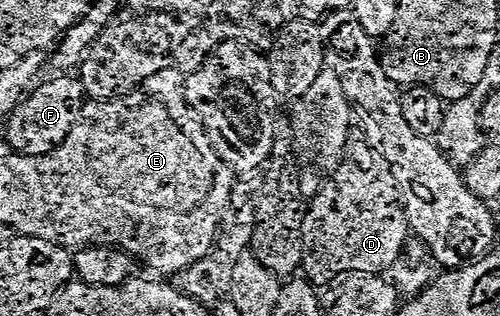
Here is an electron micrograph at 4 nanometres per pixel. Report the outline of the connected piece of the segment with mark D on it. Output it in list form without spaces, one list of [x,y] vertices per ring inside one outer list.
[[[341,161],[334,166],[331,178],[324,180],[320,184],[318,193],[310,198],[309,204],[306,206],[303,215],[303,263],[301,266],[302,272],[305,274],[306,280],[310,281],[316,287],[327,287],[332,283],[340,280],[344,275],[380,275],[385,272],[387,268],[392,267],[393,263],[404,256],[409,240],[409,230],[407,227],[407,216],[403,210],[403,203],[399,196],[399,188],[397,183],[391,185],[391,178],[393,178],[393,171],[387,173],[387,177],[359,177],[359,169],[351,169],[351,162],[346,161],[347,165]]]

